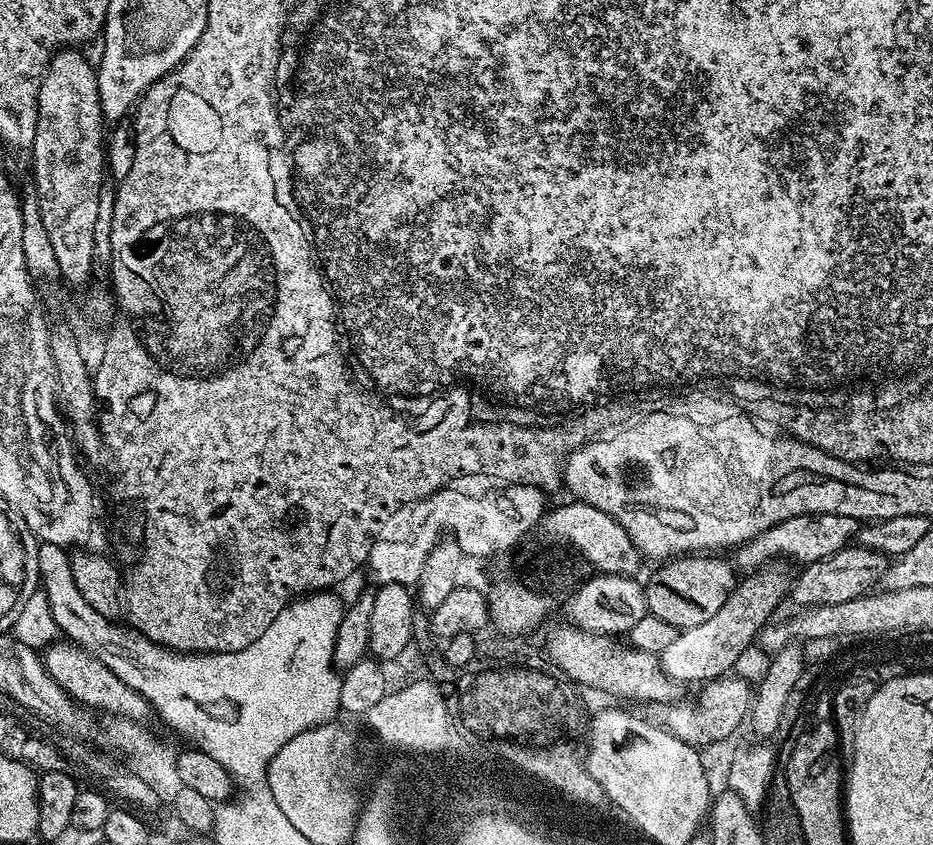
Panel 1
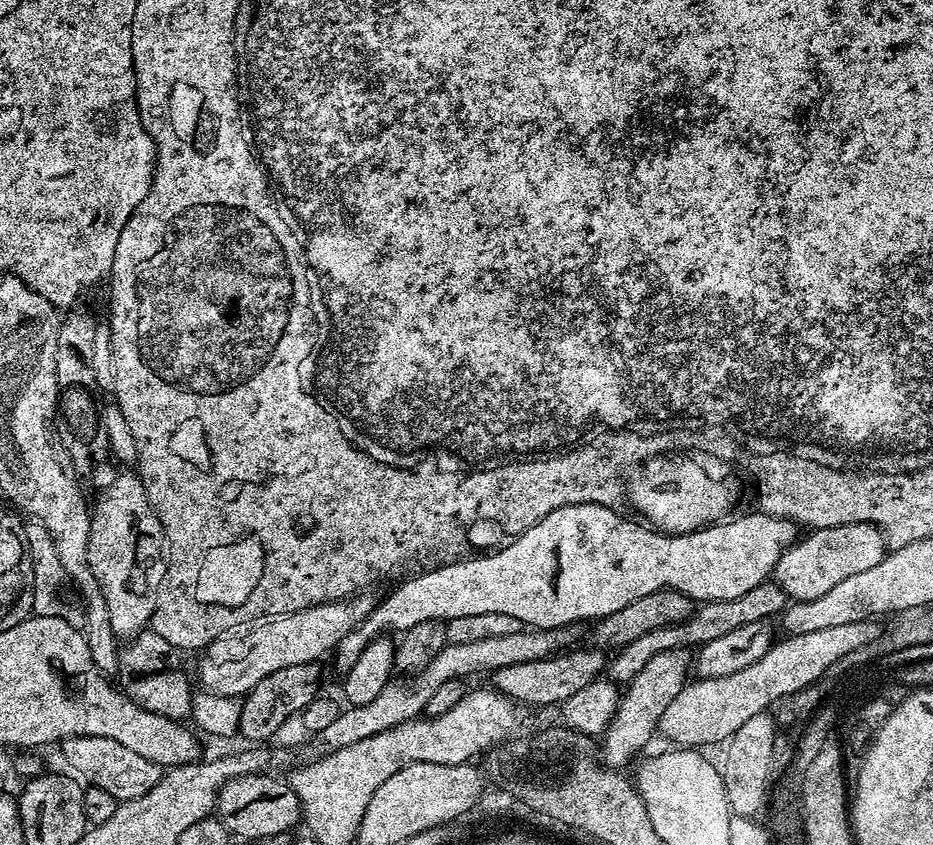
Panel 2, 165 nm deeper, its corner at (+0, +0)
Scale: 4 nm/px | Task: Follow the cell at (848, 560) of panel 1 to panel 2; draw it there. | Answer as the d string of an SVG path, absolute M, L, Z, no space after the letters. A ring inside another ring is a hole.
M765 582L754 586L754 590L746 590L746 594L741 594L738 598L705 600L689 614L685 621L650 630L619 649L613 655L616 657L613 660L611 657L607 665L607 675L617 685L626 686L638 674L638 670L642 670L642 666L646 666L650 658L662 654L662 650L675 648L694 650L706 642L714 642L714 638L722 638L722 634L730 634L730 630L738 630L738 626L750 626L750 622L779 617L789 603L790 597L775 582Z

